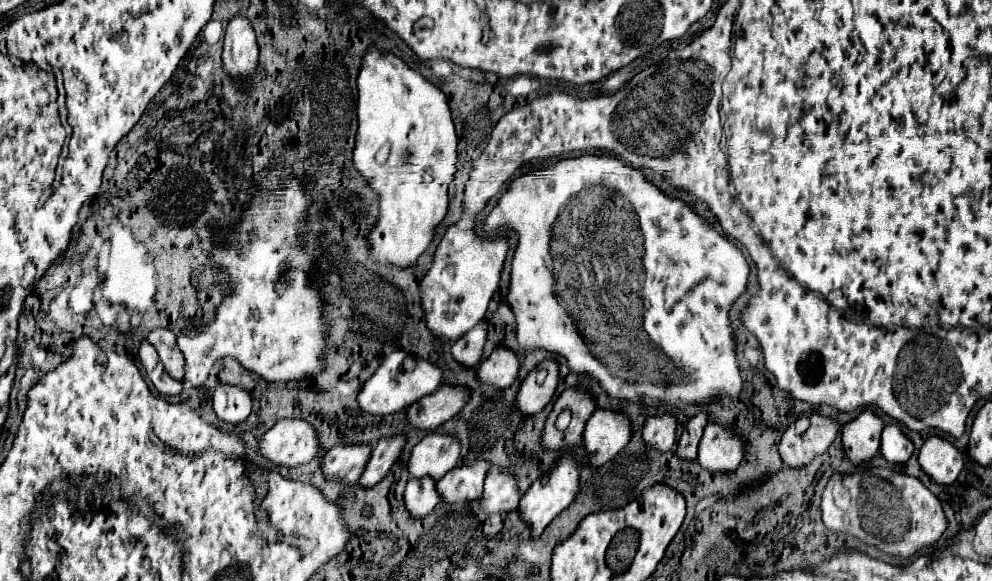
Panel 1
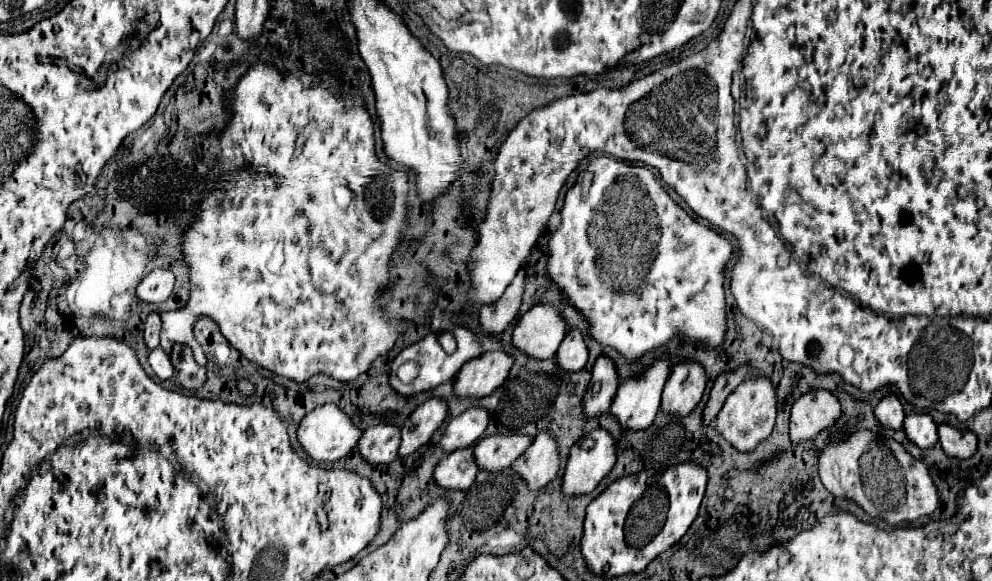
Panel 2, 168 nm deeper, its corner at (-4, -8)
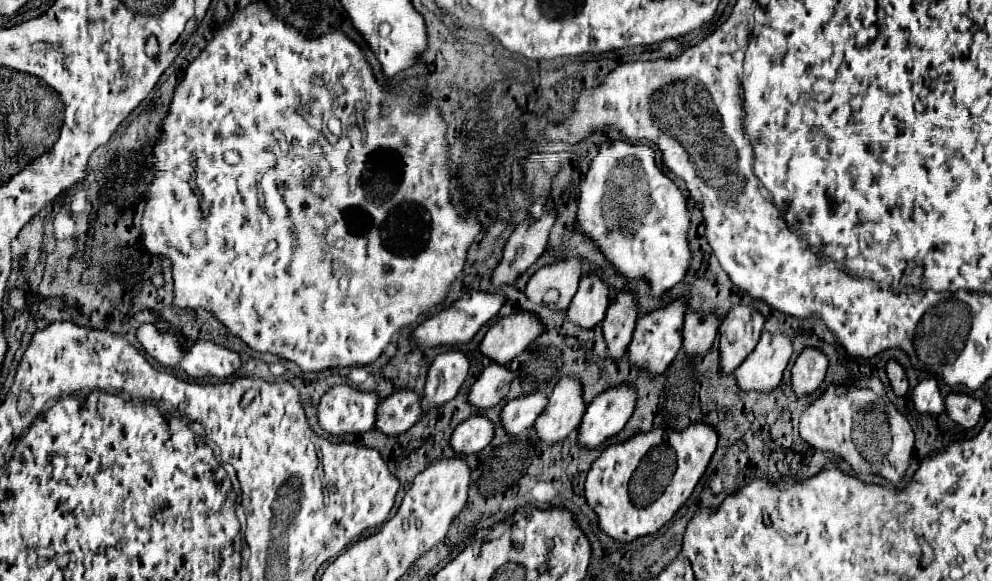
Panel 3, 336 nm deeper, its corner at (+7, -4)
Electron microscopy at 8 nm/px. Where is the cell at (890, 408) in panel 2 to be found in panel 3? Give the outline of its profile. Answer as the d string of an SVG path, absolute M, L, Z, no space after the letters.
M889 361L887 367L885 367L885 371L887 371L887 379L889 379L889 385L891 385L893 393L897 397L903 397L907 393L909 385L907 385L907 379L905 379L905 373L903 373L901 365L897 365L895 361Z

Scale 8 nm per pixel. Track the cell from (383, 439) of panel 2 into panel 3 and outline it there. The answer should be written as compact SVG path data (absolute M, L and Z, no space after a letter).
M397 391L379 403L375 431L387 437L397 437L411 429L419 417L419 397L413 391Z

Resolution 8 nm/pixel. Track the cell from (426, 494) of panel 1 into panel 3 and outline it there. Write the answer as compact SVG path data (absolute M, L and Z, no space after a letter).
M475 415L461 423L449 441L449 447L455 455L475 455L493 439L493 421L483 415Z

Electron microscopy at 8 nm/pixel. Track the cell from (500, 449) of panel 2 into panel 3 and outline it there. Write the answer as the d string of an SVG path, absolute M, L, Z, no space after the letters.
M543 393L525 395L509 401L501 409L501 427L505 435L509 439L517 439L525 435L525 431L533 425L533 421L539 417L545 405L547 405L547 397Z

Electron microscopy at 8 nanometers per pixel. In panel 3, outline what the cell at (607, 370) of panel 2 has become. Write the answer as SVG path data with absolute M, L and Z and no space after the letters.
M623 291L617 297L617 301L613 305L609 305L607 315L601 321L603 339L607 343L607 359L611 359L615 363L621 361L625 347L631 341L635 319L637 319L637 311L635 311L633 297L627 291Z

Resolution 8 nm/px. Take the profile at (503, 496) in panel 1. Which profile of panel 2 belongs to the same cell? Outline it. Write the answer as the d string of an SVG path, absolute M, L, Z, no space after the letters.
M540 431L528 451L514 461L514 471L520 473L530 489L540 489L550 483L560 469L558 441L550 431Z

